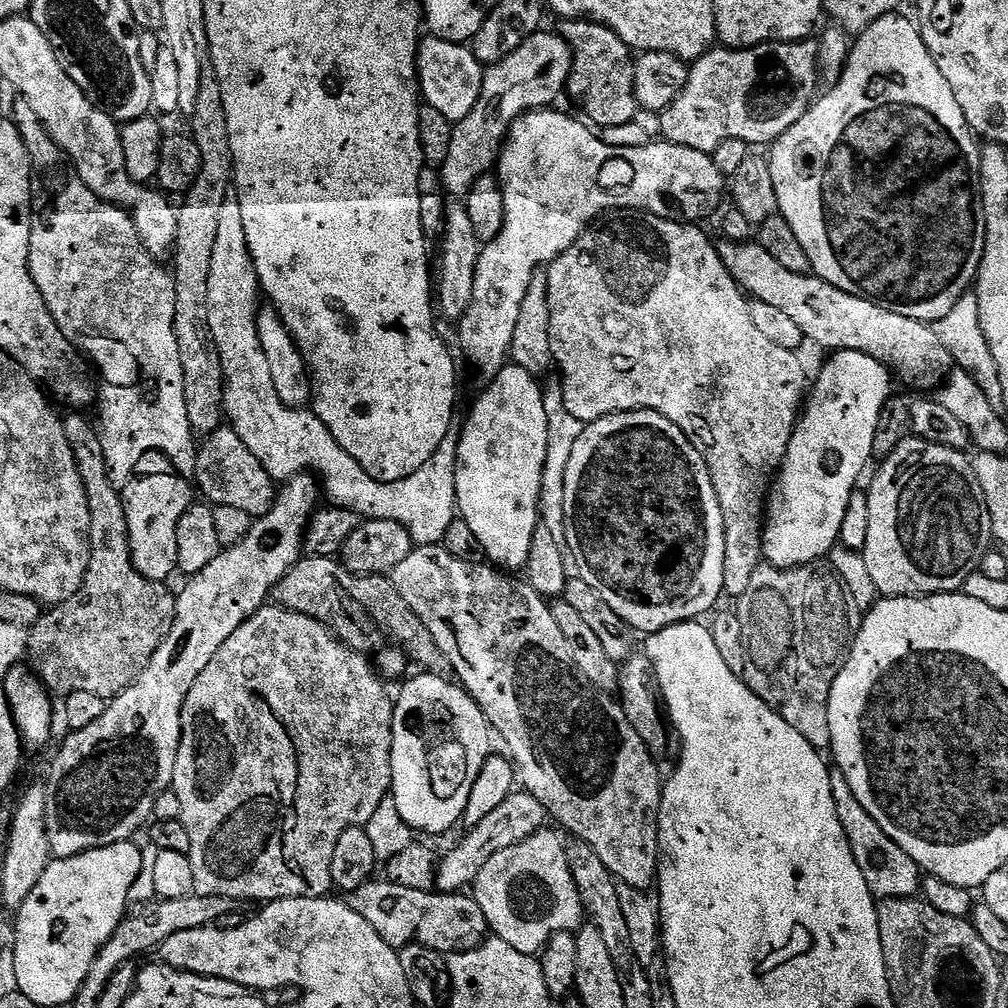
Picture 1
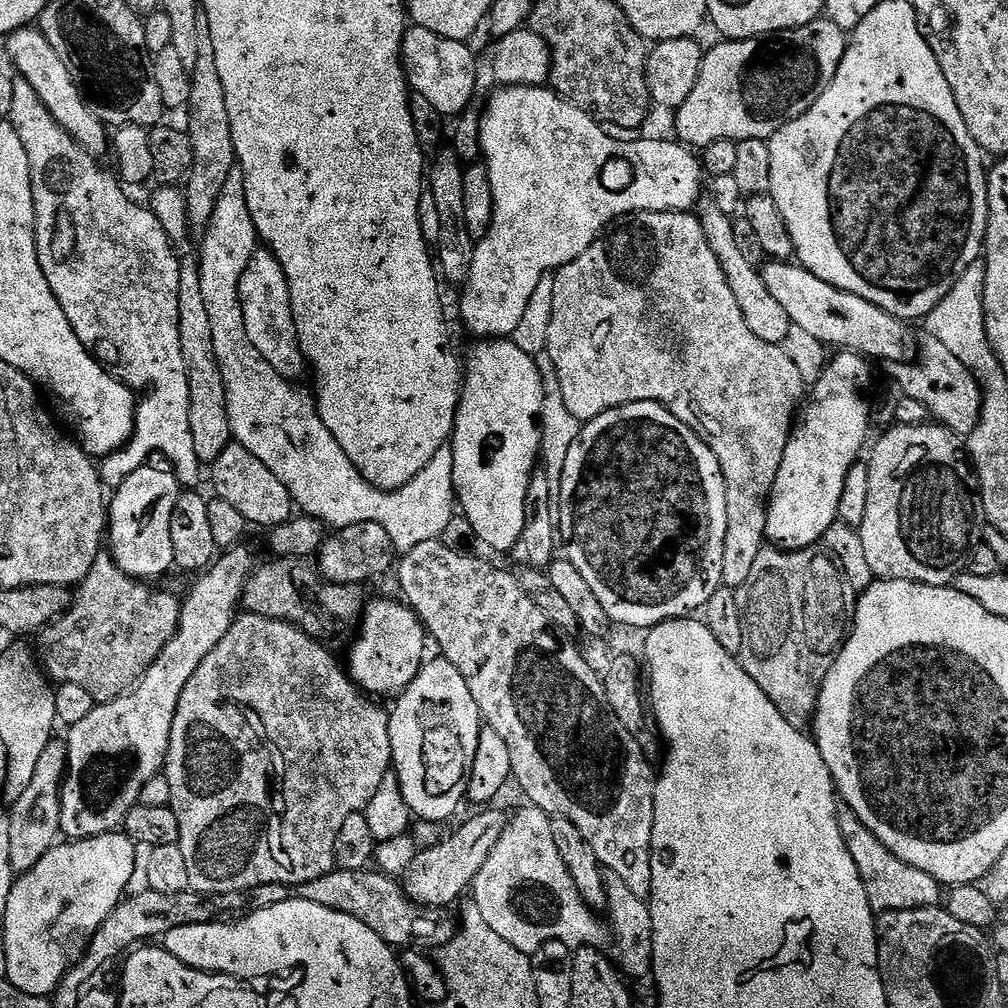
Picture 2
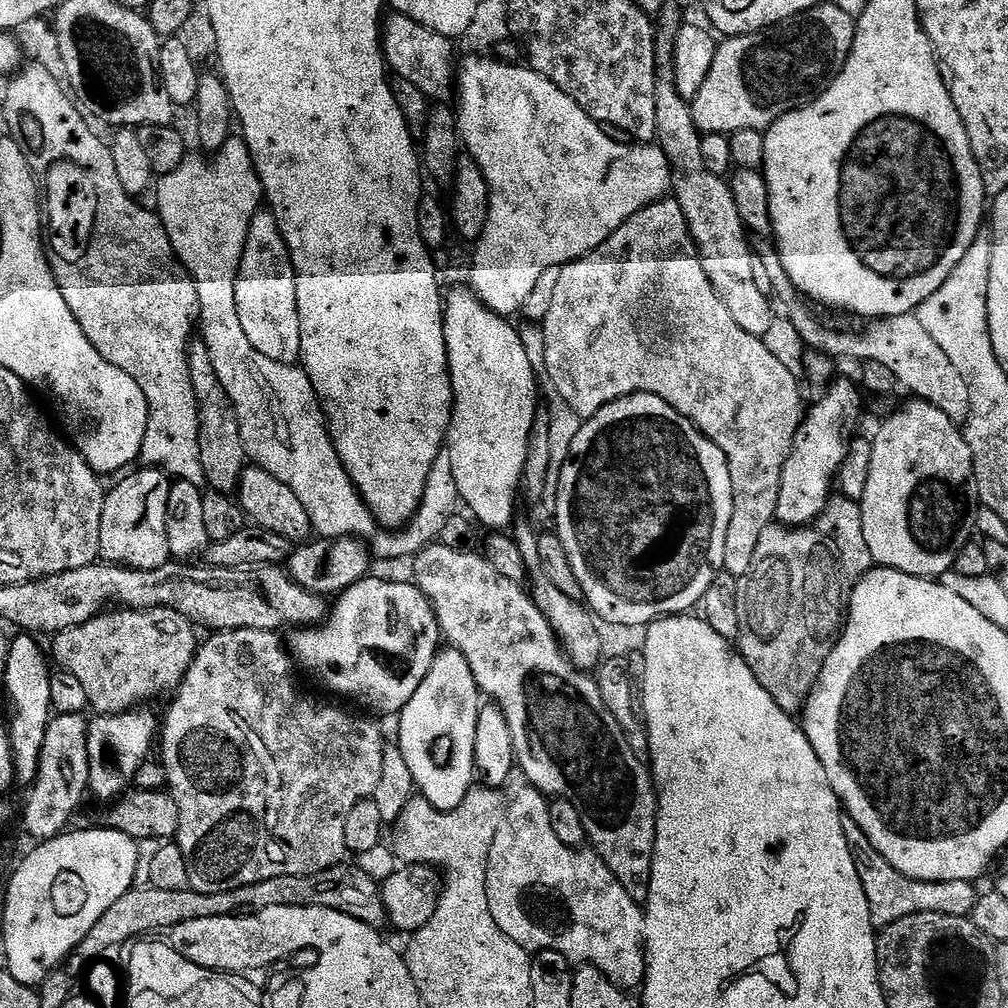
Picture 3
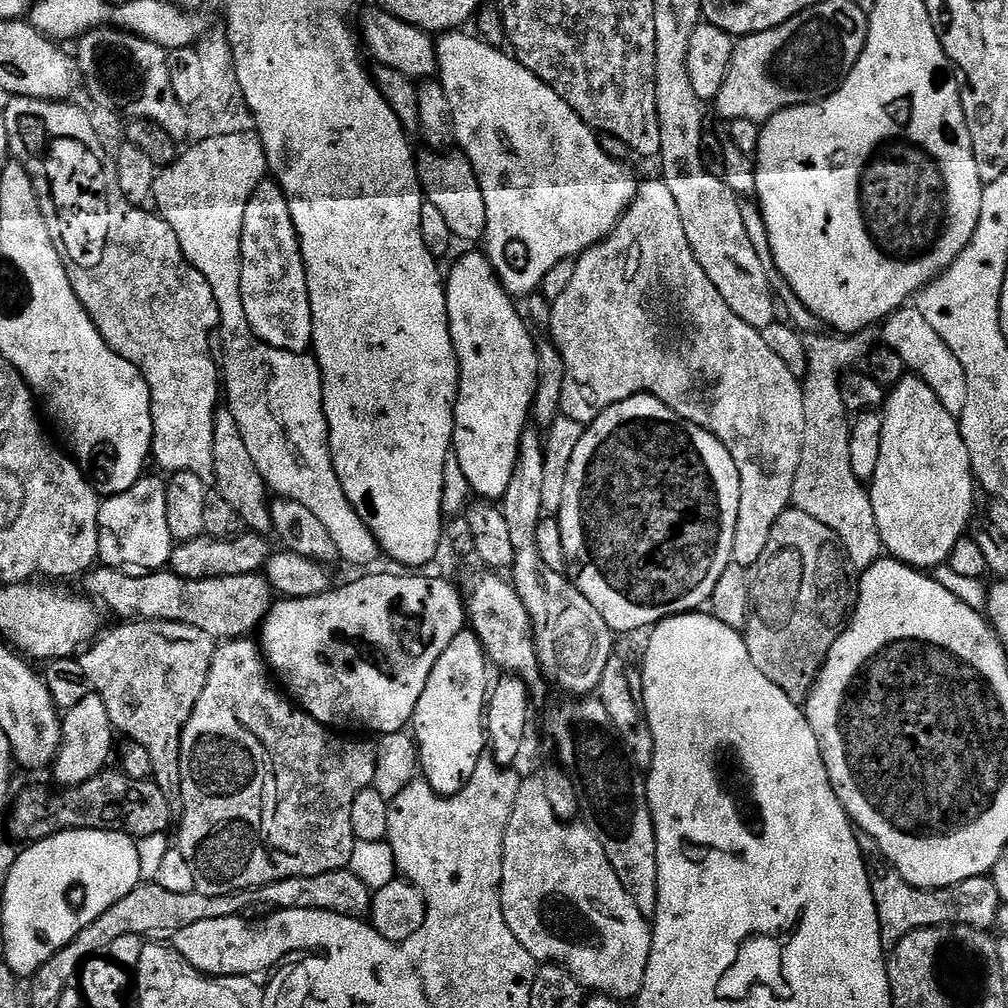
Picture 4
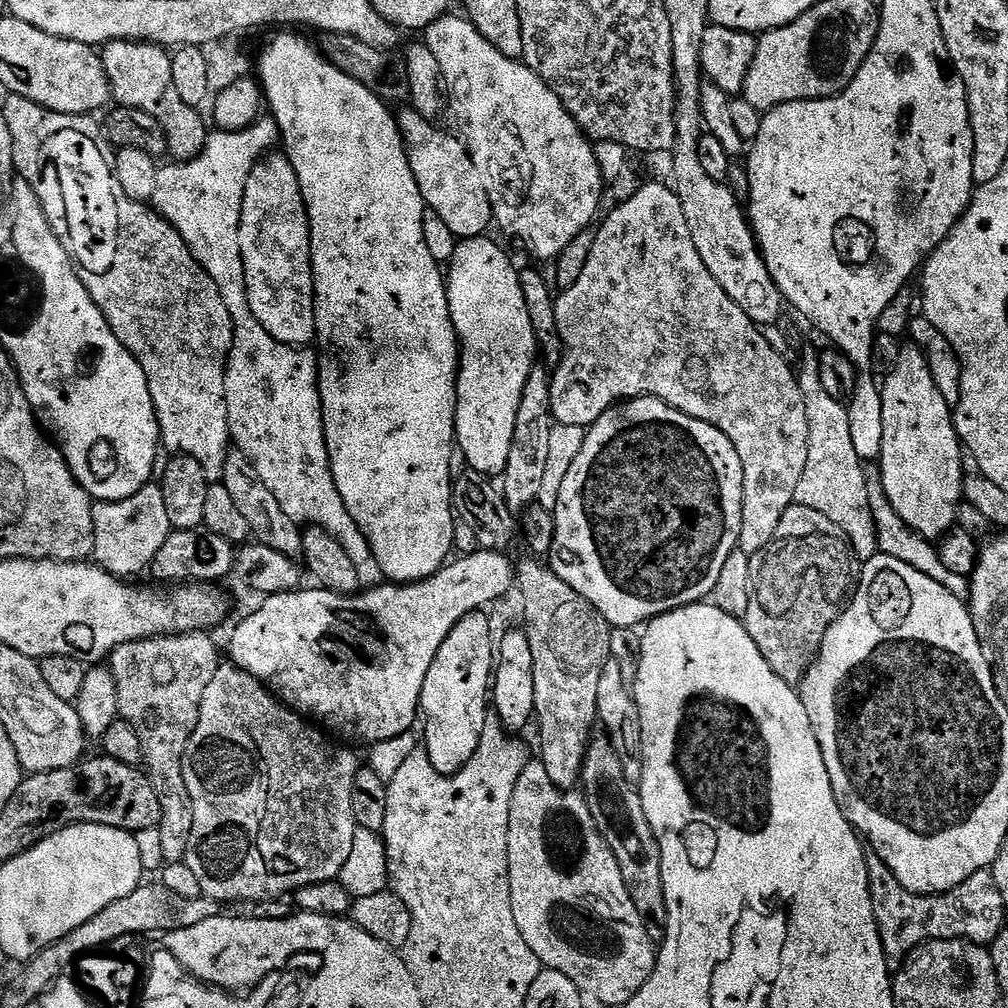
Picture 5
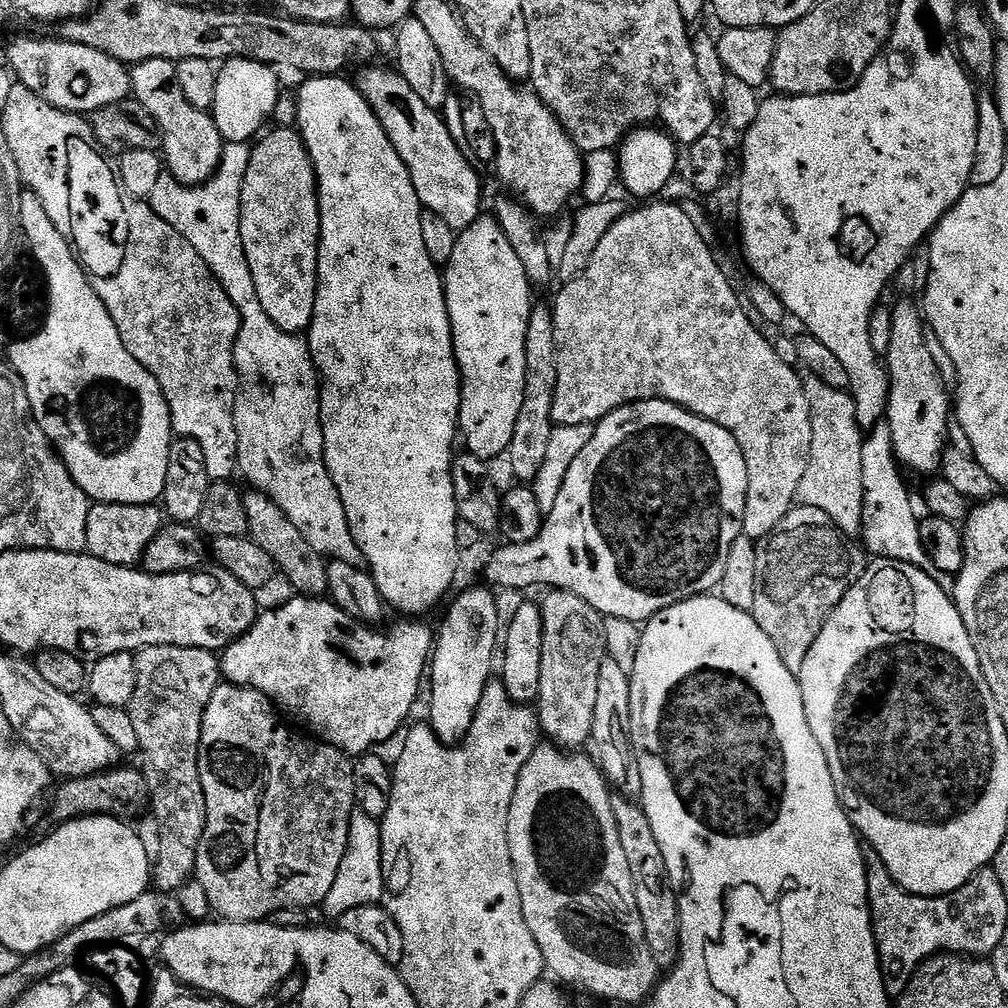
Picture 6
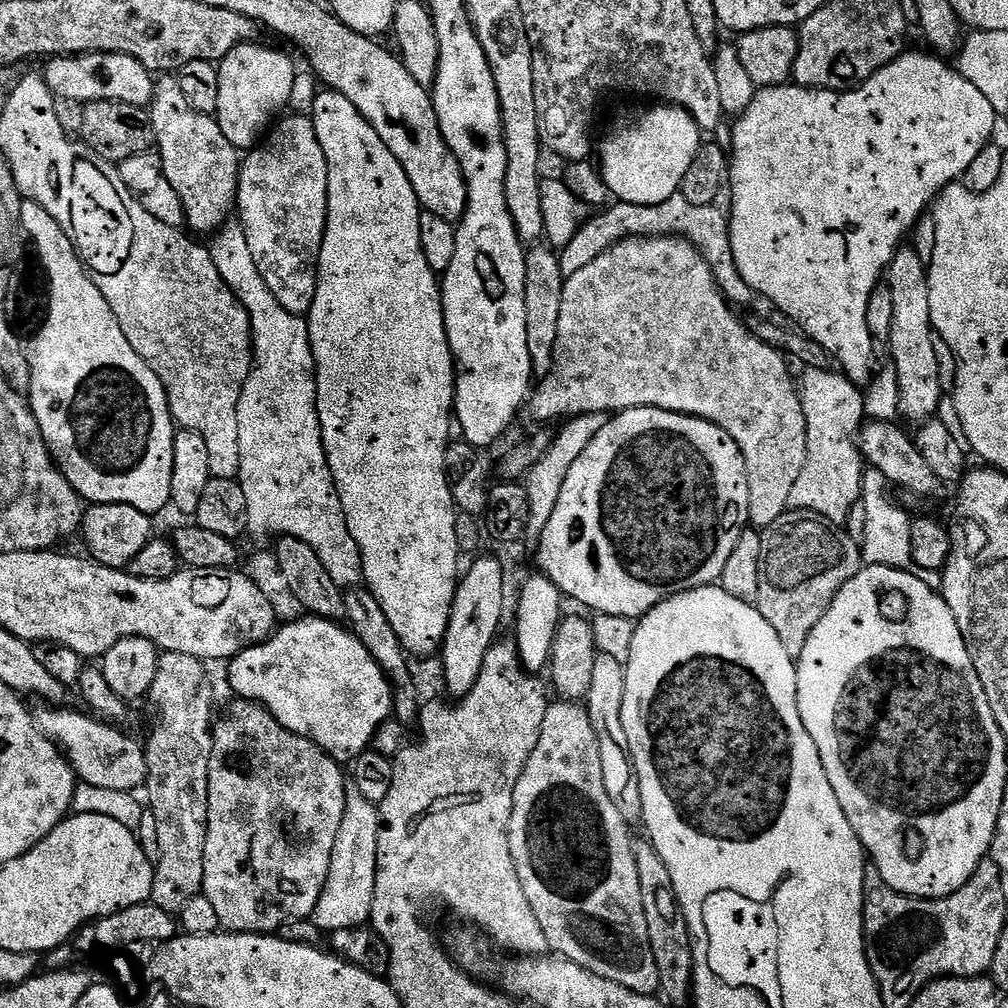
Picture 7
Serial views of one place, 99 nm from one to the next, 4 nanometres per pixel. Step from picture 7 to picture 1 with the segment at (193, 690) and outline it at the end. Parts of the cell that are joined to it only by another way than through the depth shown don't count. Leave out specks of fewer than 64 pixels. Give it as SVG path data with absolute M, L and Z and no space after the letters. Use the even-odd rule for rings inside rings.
M65 415L63 421L66 438L70 442L70 450L74 452L74 462L82 478L90 510L88 569L78 594L74 594L66 602L49 607L38 618L38 622L34 622L31 628L27 629L26 660L49 693L63 698L72 692L86 690L90 694L98 694L98 698L108 702L121 692L125 692L139 678L150 658L158 650L158 646L164 641L164 635L168 633L176 613L176 596L167 588L167 583L148 580L142 574L138 574L130 554L124 502L118 489L108 481L99 431L93 425L91 428L80 417L83 415L72 415L76 416Z

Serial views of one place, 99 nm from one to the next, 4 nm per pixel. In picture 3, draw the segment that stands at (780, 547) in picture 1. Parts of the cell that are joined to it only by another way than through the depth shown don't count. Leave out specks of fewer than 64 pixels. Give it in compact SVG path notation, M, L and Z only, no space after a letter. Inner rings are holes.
M837 379L824 400L807 409L796 436L796 445L784 468L783 484L776 507L776 520L790 528L812 526L820 519L834 492L840 467L850 447L848 423L860 412L860 396L848 380Z

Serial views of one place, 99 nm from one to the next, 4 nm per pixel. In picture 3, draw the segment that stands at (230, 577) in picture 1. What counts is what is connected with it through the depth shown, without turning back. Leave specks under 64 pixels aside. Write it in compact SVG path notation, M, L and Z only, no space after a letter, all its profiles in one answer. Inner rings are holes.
M133 710L131 712L119 712L118 714L114 714L113 716L102 716L97 715L95 717L96 721L93 719L91 723L88 725L88 744L89 744L89 752L91 754L91 768L90 768L90 778L88 779L88 792L91 795L96 795L98 799L105 800L105 802L111 802L121 796L124 795L125 792L129 791L135 785L136 775L138 774L138 770L142 767L142 765L148 763L150 757L153 755L152 752L152 743L157 743L158 740L158 716L156 720L156 716L152 712L140 712L144 710Z

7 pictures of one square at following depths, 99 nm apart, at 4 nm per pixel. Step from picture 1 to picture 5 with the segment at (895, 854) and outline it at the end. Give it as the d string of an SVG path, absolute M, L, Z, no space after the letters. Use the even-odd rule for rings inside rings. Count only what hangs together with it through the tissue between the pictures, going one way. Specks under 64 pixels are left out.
M871 846L865 847L864 857L870 902L874 906L874 918L889 965L899 965L919 944L928 940L969 940L971 944L990 946L1006 926L1006 905L1002 902L1002 894L998 894L998 882L994 882L991 871L970 874L966 882L948 892L917 896L915 892L906 890L898 878L894 878L886 862L882 862Z

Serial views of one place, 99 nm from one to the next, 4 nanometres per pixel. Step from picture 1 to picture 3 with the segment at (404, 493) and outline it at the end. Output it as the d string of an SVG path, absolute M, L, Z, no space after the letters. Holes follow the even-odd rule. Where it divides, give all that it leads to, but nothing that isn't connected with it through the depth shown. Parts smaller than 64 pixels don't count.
M229 138L221 146L220 151L211 157L211 160L212 164L207 164L206 161L199 160L195 154L192 154L182 162L182 166L178 166L178 170L159 177L154 184L154 193L156 192L154 211L170 238L176 256L188 271L189 276L196 281L196 289L200 298L202 328L204 324L202 339L208 348L210 362L214 362L214 370L236 411L236 421L240 427L247 459L253 465L274 474L274 478L278 478L278 482L286 482L286 486L290 486L290 490L294 490L294 494L298 494L302 506L306 506L306 514L310 514L317 537L337 540L343 536L353 536L355 540L363 540L367 543L377 561L404 560L407 556L415 557L433 542L439 541L440 530L446 526L448 521L450 469L447 463L437 462L433 466L432 479L426 486L420 509L416 511L407 527L403 530L385 530L378 523L338 458L336 447L324 419L324 411L320 408L320 399L316 396L308 373L304 371L303 367L296 364L283 364L274 362L274 358L266 358L266 354L256 350L250 342L250 338L246 338L246 330L242 328L242 318L238 318L236 275L240 272L250 222L262 206L264 188L260 185L252 155L243 139Z

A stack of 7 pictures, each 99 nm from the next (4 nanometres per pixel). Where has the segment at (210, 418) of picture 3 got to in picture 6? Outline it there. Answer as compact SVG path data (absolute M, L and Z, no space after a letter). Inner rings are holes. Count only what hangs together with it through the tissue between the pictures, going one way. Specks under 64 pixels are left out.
M255 490L245 491L243 497L248 519L247 535L255 544L262 546L266 554L270 554L279 575L285 576L292 583L293 593L309 598L327 597L328 564L325 557L319 556L314 546L310 546L310 542L302 538L302 530L298 530L298 526L294 526L294 522L290 522L290 518L282 514L282 510L271 498Z

